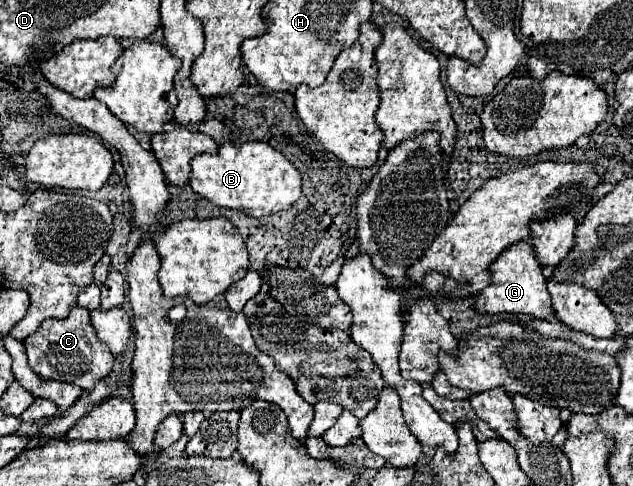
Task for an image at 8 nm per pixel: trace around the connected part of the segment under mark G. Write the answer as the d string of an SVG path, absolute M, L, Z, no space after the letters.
M520 241L510 245L496 261L490 265L492 283L476 295L476 311L478 313L522 313L536 319L554 319L556 313L550 305L550 295L546 291L546 277L542 273L542 265L534 253L534 247L528 241Z

